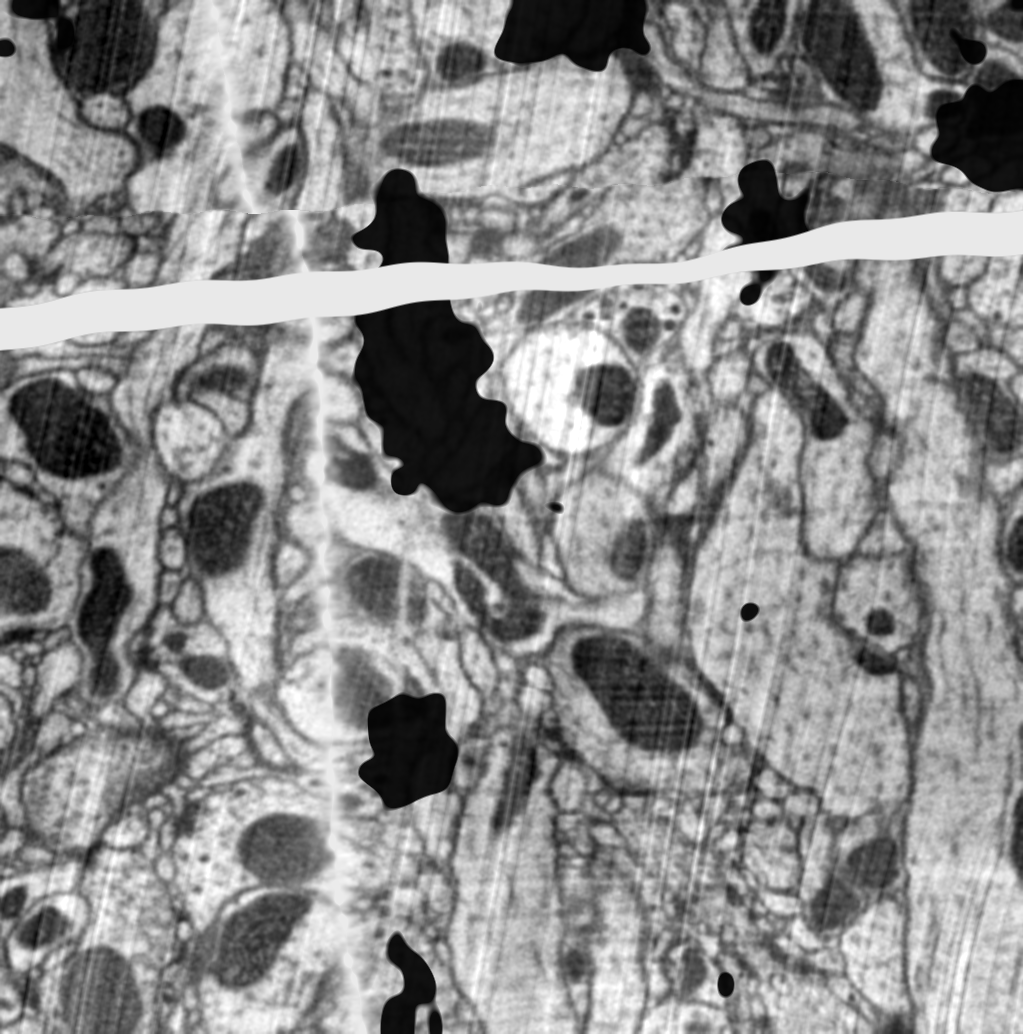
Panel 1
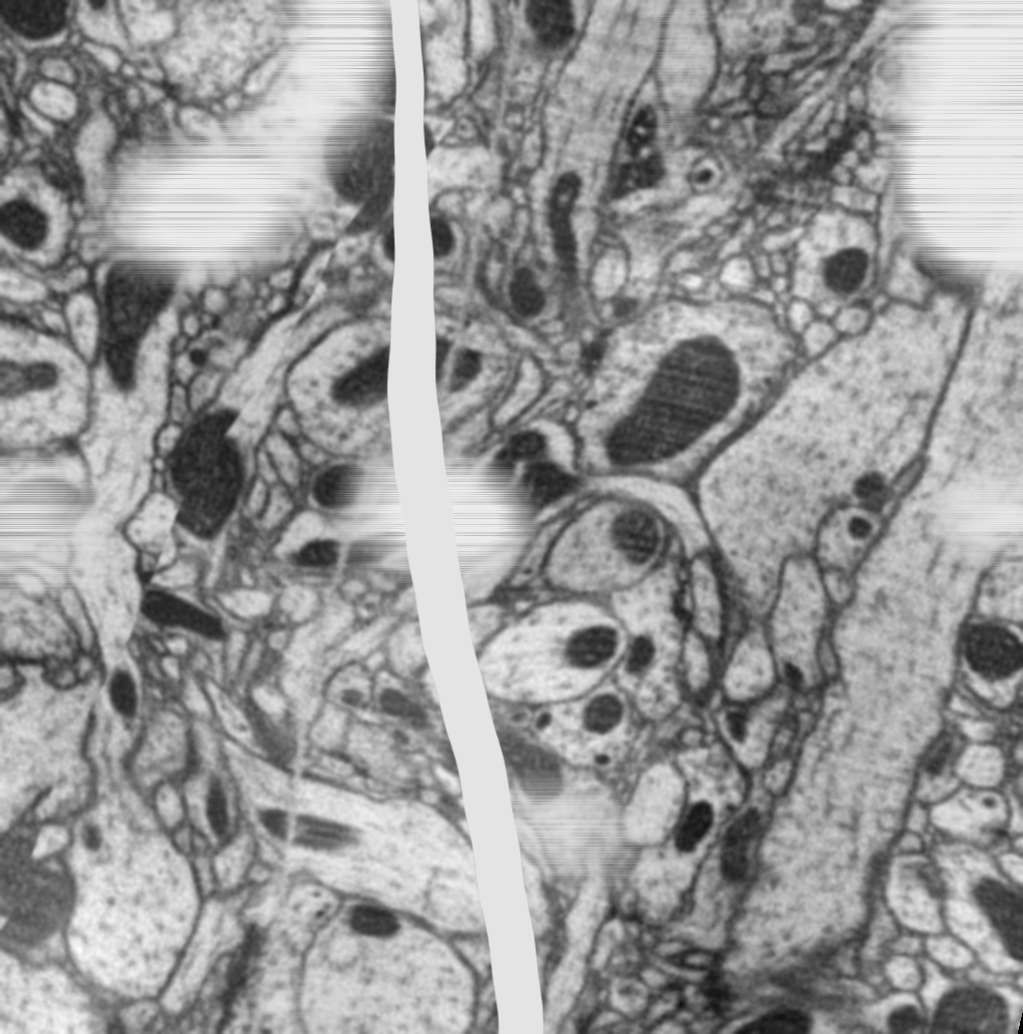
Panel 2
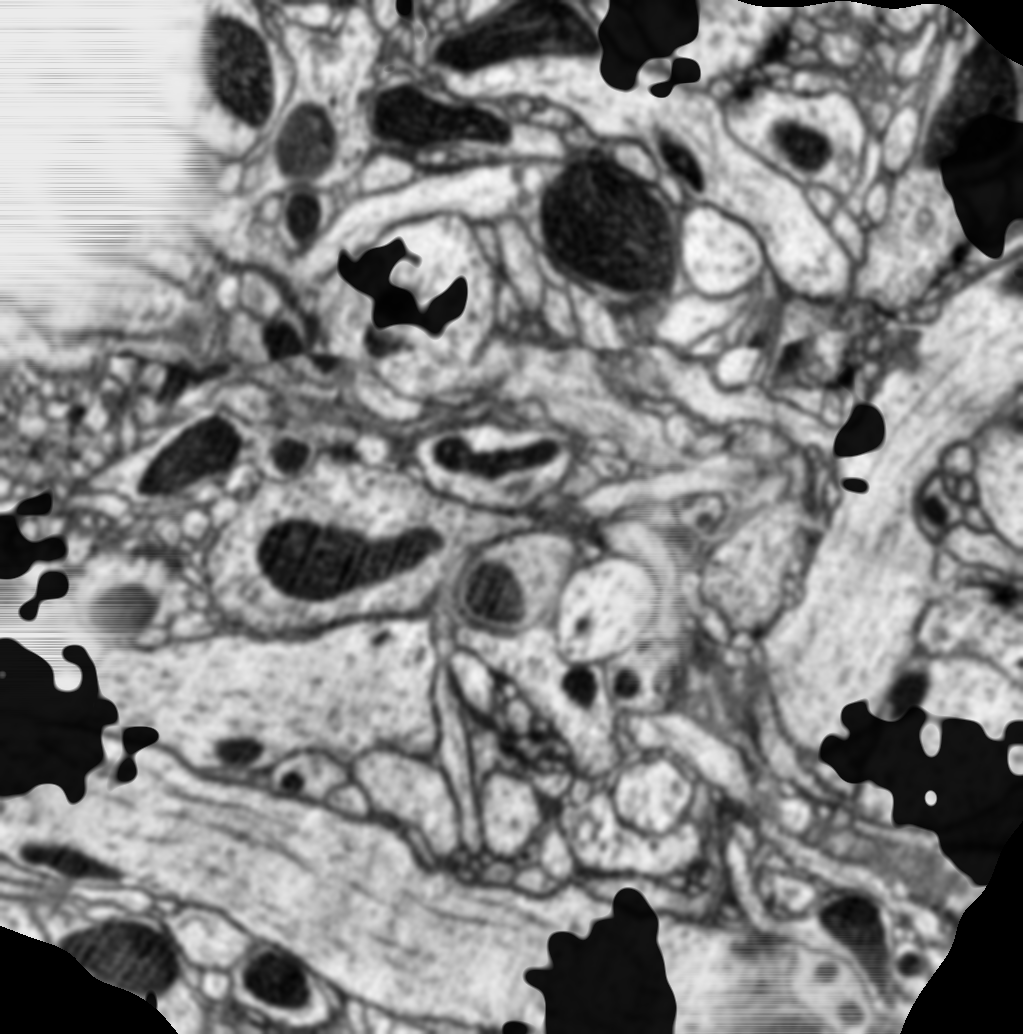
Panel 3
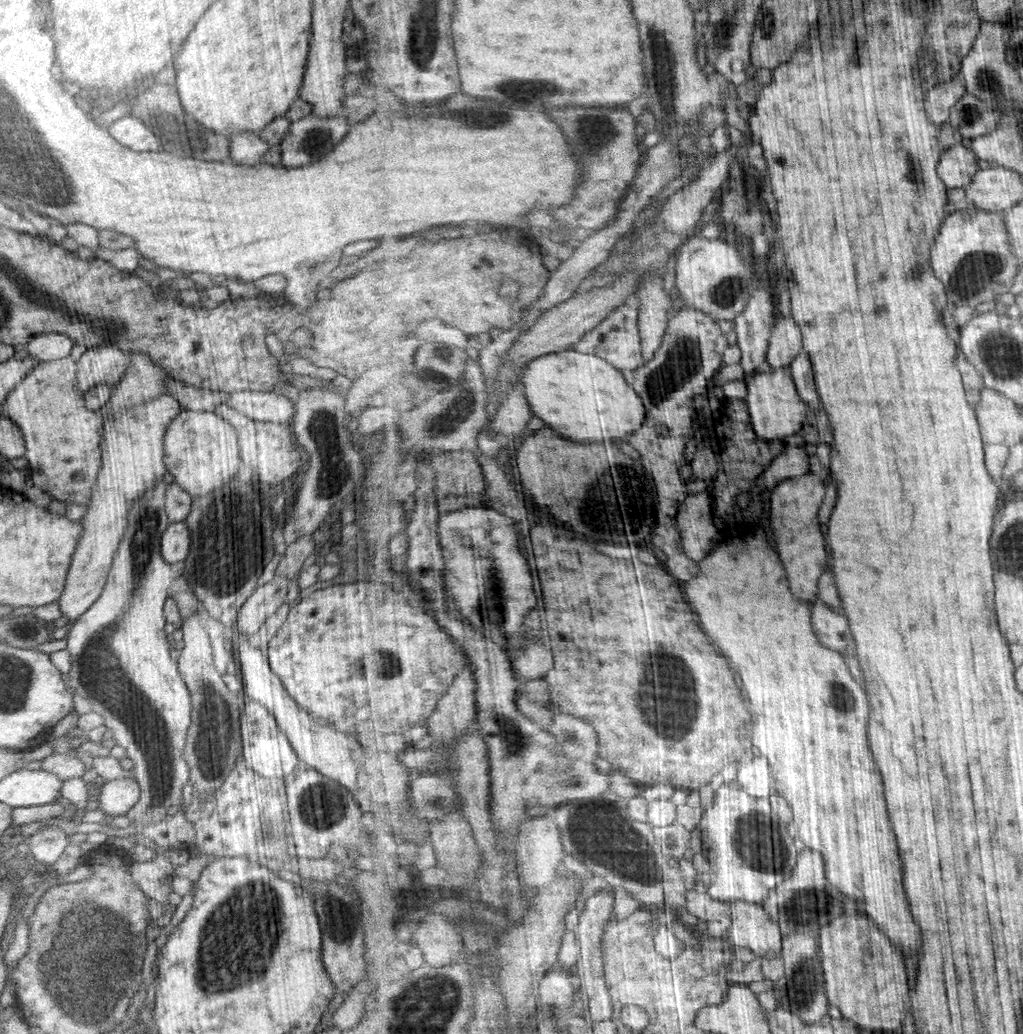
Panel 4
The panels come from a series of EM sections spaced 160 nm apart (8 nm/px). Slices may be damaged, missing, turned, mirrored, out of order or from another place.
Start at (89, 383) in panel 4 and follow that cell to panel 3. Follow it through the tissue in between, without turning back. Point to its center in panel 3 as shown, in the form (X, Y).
(849, 232)

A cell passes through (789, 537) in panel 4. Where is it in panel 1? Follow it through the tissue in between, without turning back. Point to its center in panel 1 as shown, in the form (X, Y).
(841, 499)

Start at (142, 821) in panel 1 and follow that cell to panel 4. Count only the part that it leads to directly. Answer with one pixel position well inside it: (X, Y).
(117, 797)

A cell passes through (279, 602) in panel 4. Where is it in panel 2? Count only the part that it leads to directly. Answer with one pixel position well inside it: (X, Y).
(287, 461)

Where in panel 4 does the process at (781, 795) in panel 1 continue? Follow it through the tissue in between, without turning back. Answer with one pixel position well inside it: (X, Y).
(756, 776)

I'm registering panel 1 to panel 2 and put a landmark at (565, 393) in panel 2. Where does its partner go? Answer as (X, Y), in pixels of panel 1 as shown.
(524, 692)

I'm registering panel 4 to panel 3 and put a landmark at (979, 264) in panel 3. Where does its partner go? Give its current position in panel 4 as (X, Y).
(45, 223)

